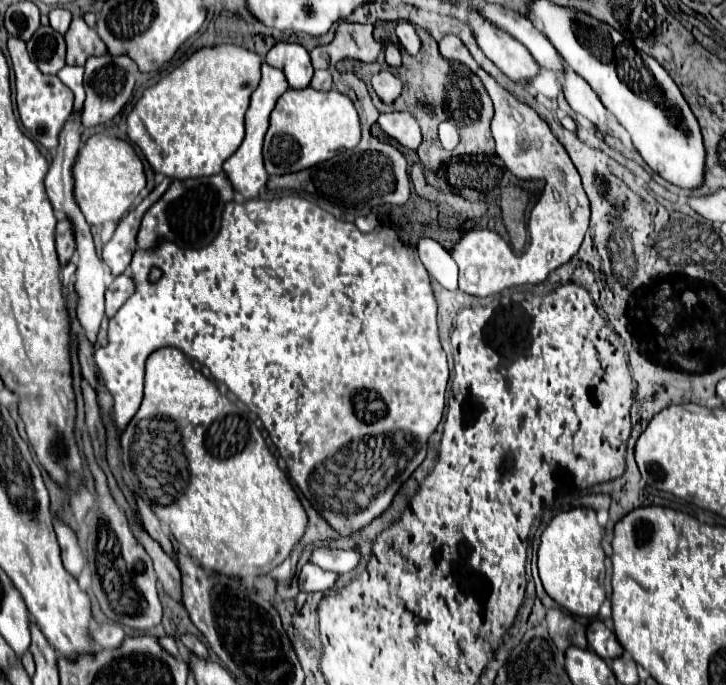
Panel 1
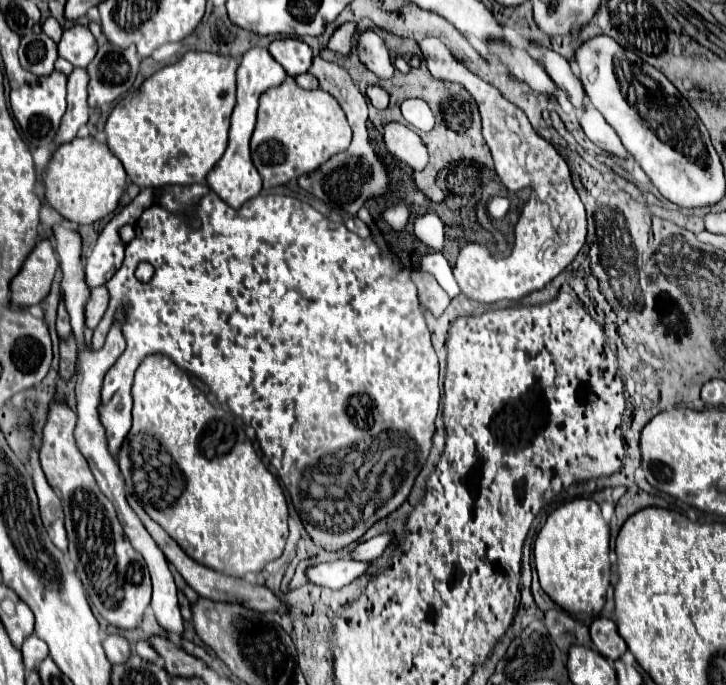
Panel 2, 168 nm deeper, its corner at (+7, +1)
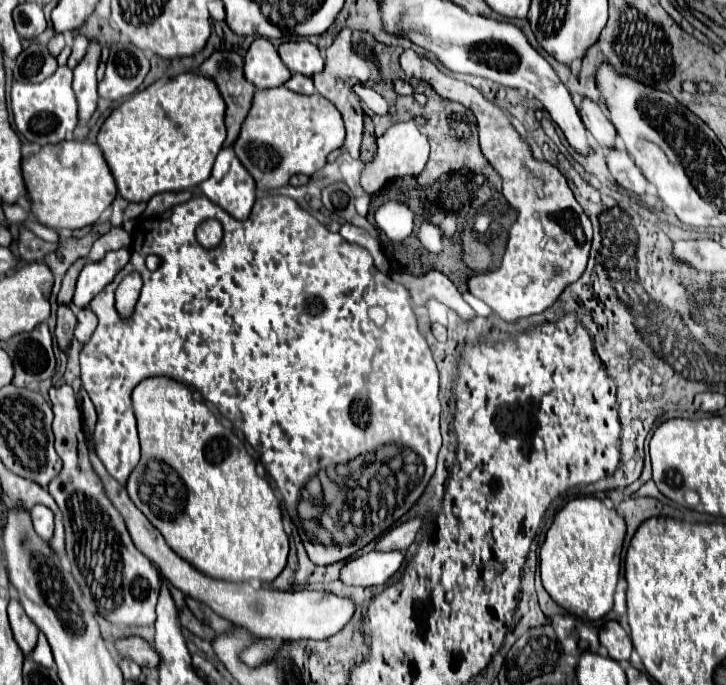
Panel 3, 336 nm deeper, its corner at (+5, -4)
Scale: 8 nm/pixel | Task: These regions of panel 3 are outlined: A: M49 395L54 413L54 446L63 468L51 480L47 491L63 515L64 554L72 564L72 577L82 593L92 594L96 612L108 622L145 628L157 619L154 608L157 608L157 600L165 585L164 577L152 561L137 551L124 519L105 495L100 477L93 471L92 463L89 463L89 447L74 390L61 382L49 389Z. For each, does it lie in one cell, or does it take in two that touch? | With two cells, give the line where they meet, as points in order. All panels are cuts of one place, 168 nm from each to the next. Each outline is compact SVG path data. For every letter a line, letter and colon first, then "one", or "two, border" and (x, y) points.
A: one

